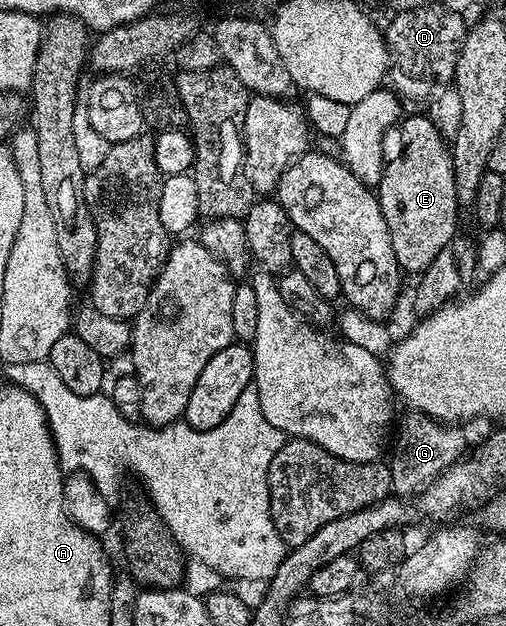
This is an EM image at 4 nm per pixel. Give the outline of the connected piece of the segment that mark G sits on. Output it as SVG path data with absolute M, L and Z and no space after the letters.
M410 414L401 425L397 439L391 445L390 488L399 497L415 497L430 486L444 470L462 458L466 439L458 428L434 421L424 415Z

